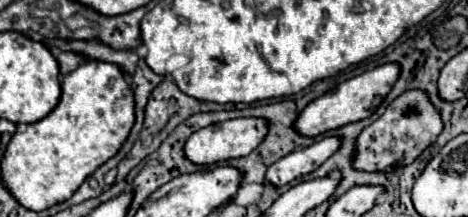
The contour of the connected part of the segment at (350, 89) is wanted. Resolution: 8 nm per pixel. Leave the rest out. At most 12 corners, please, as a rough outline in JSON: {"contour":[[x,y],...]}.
{"contour":[[386,63],[340,83],[298,117],[308,137],[372,115],[400,75]]}

